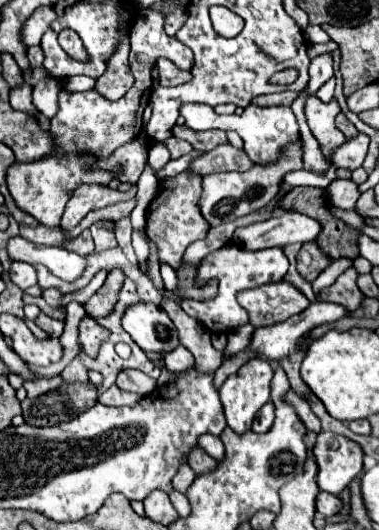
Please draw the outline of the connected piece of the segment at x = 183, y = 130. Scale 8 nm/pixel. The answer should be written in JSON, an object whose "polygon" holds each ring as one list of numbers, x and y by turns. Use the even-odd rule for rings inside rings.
{"polygon":[[175,125,173,127,173,135,177,139,185,139,189,141,195,149,199,151,211,151,215,149,217,145,221,143,227,143,227,137,225,137,225,131,219,131,219,129,211,129,211,131,195,131,195,129,189,129,189,127,179,127]]}

